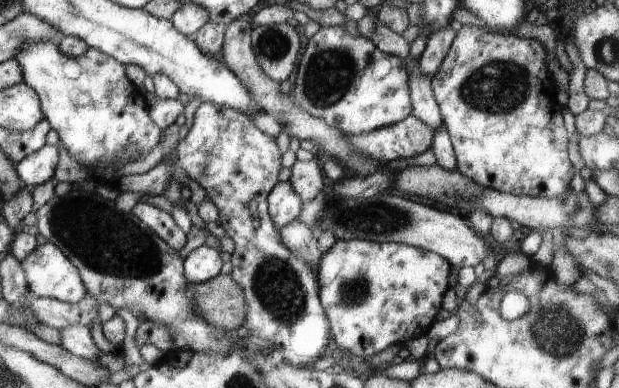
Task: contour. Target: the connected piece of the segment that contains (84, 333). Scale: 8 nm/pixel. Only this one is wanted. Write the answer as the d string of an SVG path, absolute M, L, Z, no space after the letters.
M73 325L62 328L60 346L76 357L91 361L96 366L100 362L101 351L98 349L92 336L90 328L85 325Z

